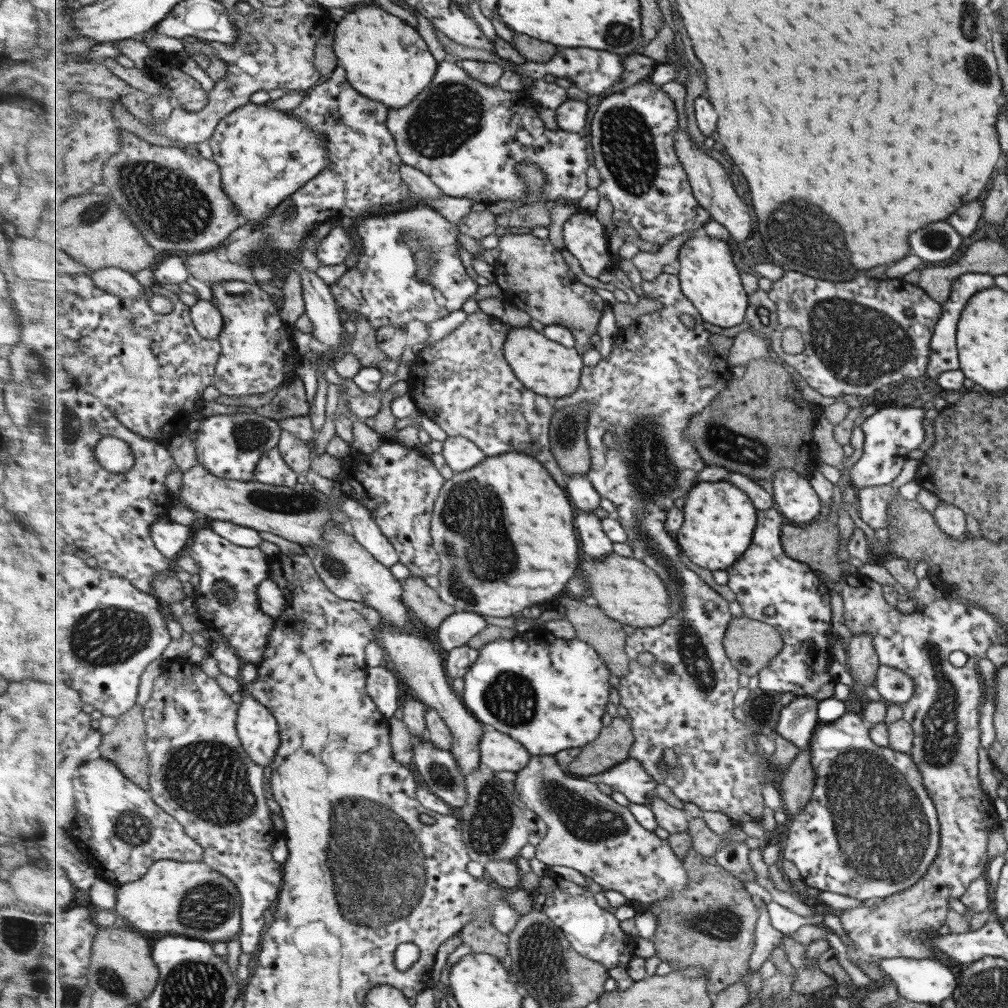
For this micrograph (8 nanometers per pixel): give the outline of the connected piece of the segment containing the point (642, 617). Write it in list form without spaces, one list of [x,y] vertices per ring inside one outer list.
[[[612,553],[606,560],[591,562],[591,560],[581,564],[581,577],[585,576],[588,580],[588,586],[590,587],[590,595],[592,603],[597,607],[601,607],[609,617],[631,626],[638,628],[652,629],[661,625],[664,625],[667,620],[672,616],[672,598],[668,586],[665,585],[661,575],[654,572],[653,568],[650,568],[647,564],[644,564],[641,560],[635,558],[625,558],[625,556],[619,556],[619,554]]]

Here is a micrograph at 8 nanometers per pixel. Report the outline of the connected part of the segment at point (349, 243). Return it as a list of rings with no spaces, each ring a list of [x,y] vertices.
[[[335,226],[324,242],[321,242],[321,246],[317,248],[316,257],[321,264],[335,266],[335,264],[343,264],[351,256],[353,248],[355,244],[347,228]]]

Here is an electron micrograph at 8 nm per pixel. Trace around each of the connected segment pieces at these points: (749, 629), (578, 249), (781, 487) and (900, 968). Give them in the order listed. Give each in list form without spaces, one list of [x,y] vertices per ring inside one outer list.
[[[746,615],[731,620],[724,644],[732,664],[749,677],[759,676],[760,671],[768,667],[784,648],[783,635],[779,629]]]
[[[581,211],[564,226],[566,250],[581,264],[583,272],[593,278],[617,270],[620,257],[609,250],[609,234],[591,211]]]
[[[785,468],[776,472],[772,486],[776,506],[792,523],[812,523],[819,514],[821,504],[810,477]]]
[[[897,957],[877,960],[877,966],[895,982],[898,996],[903,996],[908,1002],[918,1004],[939,1005],[943,999],[952,997],[954,991],[953,974],[948,965],[943,965],[935,959]]]

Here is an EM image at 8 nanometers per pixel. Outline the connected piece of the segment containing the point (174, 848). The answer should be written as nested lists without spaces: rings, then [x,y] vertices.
[[[102,756],[90,760],[76,772],[75,792],[77,798],[77,818],[73,828],[73,839],[77,843],[77,851],[85,854],[88,862],[95,870],[96,876],[105,879],[117,887],[143,879],[153,863],[163,859],[185,862],[201,862],[205,849],[199,841],[185,832],[177,818],[157,806],[148,789],[133,782],[112,760]]]

